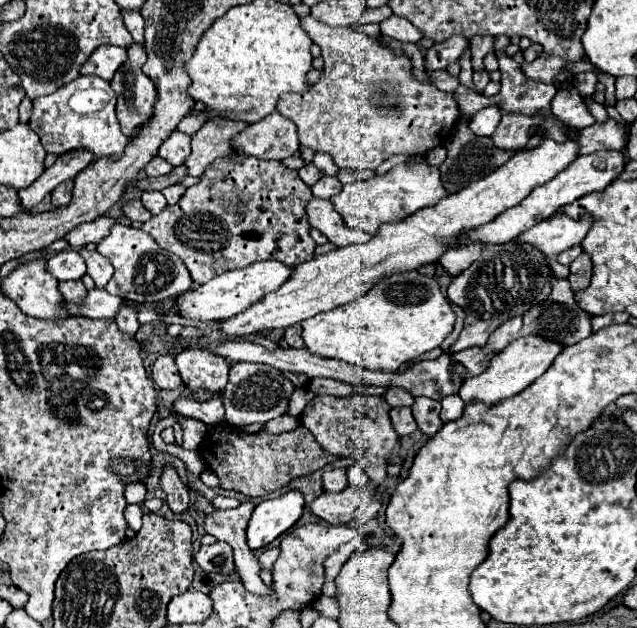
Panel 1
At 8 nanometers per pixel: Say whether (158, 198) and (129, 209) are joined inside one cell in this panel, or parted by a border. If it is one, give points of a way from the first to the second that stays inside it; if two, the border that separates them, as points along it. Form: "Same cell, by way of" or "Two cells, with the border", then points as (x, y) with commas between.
Two cells, with the border (141, 199), (142, 204), (144, 204), (144, 206), (153, 215)

